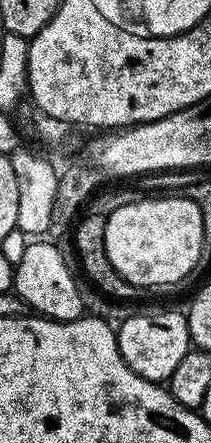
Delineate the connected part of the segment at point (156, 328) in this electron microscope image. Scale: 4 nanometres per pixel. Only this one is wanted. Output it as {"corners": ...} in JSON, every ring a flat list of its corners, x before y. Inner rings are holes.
{"corners":[[171,309,168,313,155,313,150,317,147,313,139,313,136,317,127,317,120,325,117,325,117,336,119,338,119,350,125,359,127,366,137,375,156,383,166,383,173,375,177,363,185,359,188,349,192,348,187,318,182,312]]}

